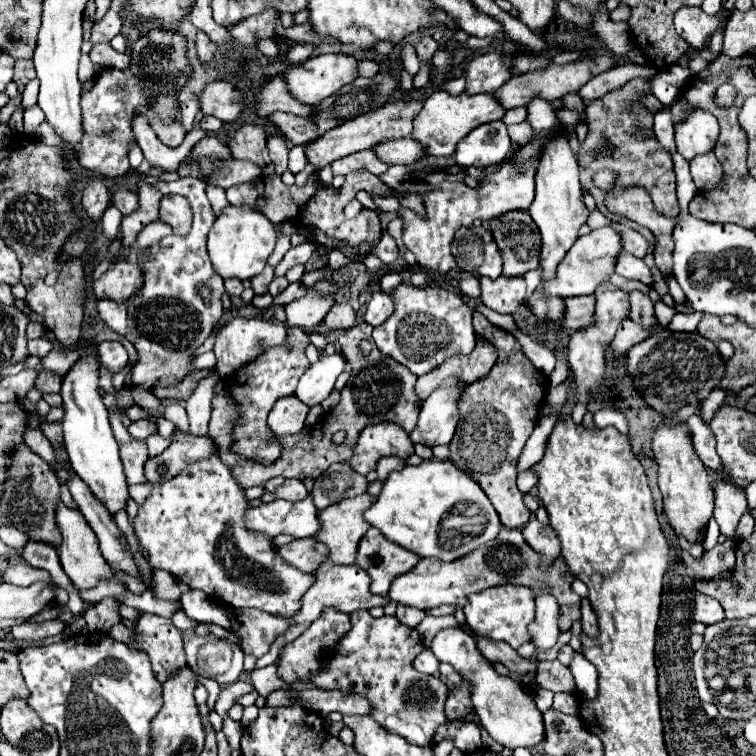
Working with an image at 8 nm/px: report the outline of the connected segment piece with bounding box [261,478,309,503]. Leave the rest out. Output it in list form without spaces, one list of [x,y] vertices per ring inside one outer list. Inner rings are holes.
[[[291,478],[291,480],[285,480],[275,492],[265,492],[261,500],[264,503],[268,503],[271,502],[271,500],[277,500],[277,498],[283,498],[283,500],[297,502],[297,500],[303,500],[303,498],[307,498],[307,496],[309,496],[309,492],[307,492],[307,488],[303,486],[303,482]]]

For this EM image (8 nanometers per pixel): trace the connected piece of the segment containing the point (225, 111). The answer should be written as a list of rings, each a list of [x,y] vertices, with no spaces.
[[[217,80],[207,84],[203,92],[197,94],[197,100],[201,104],[201,114],[211,114],[223,122],[231,122],[241,114],[241,92],[229,82]]]

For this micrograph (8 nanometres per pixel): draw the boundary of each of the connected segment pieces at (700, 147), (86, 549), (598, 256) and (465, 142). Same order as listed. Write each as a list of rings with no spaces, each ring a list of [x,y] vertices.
[[[687,108],[681,122],[675,124],[677,150],[687,158],[713,150],[719,136],[717,118],[701,108]]]
[[[61,500],[57,502],[57,526],[61,532],[61,544],[59,544],[59,558],[61,558],[61,566],[65,570],[65,574],[71,578],[71,582],[77,588],[91,588],[97,584],[97,580],[101,578],[111,578],[111,570],[109,564],[105,564],[105,558],[101,556],[101,550],[97,548],[97,536],[91,530],[91,526],[87,524],[87,520],[83,518],[83,514],[79,510],[71,510],[69,506],[65,506]]]
[[[611,226],[591,230],[589,234],[579,236],[577,242],[571,246],[571,250],[565,254],[565,258],[561,260],[561,264],[557,266],[555,278],[543,282],[543,292],[547,296],[559,296],[559,298],[593,294],[595,288],[607,282],[607,276],[613,272],[613,262],[619,250],[621,250],[621,240]]]
[[[501,120],[481,124],[457,144],[455,164],[461,168],[487,168],[499,164],[507,158],[509,146],[509,134]]]

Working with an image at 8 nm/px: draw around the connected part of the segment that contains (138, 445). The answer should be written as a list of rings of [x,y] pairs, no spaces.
[[[133,440],[129,444],[121,444],[121,462],[125,466],[125,476],[127,484],[145,484],[145,460],[147,456],[147,446],[143,440]]]

